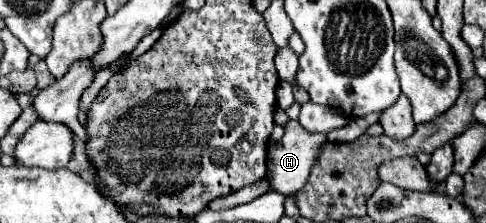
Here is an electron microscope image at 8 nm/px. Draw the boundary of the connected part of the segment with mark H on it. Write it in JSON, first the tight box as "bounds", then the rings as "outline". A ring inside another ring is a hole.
{"bounds":[266,121,326,195],"outline":[[[288,121],[286,127],[284,127],[284,135],[278,143],[268,143],[268,159],[266,159],[266,179],[270,181],[270,187],[282,195],[292,195],[296,191],[300,191],[306,181],[308,181],[308,175],[310,175],[310,169],[312,169],[312,163],[316,163],[316,155],[318,155],[318,147],[326,143],[326,135],[322,133],[312,133],[308,135],[308,131],[304,131],[300,127],[298,121]]]}

